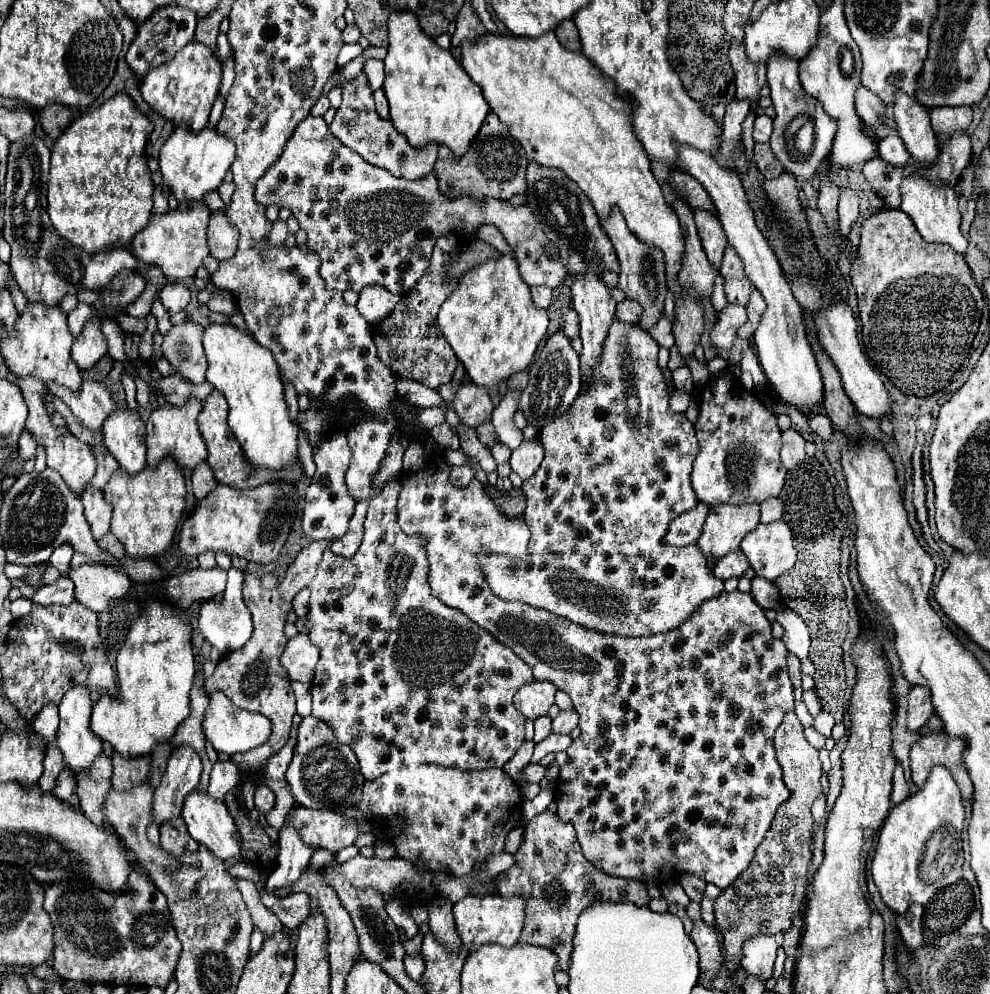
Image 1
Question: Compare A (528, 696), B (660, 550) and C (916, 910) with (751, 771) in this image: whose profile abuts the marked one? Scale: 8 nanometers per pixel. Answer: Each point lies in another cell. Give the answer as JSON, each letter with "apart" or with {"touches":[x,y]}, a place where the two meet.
{"A":{"touches":[548,682]},"B":{"touches":[557,614]},"C":"apart"}

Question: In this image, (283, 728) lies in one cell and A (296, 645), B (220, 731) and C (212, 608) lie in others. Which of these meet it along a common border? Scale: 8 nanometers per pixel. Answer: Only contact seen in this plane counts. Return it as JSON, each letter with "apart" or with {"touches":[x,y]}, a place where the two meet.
{"A":{"touches":[282,664]},"B":{"touches":[249,711]},"C":{"touches":[250,614]}}

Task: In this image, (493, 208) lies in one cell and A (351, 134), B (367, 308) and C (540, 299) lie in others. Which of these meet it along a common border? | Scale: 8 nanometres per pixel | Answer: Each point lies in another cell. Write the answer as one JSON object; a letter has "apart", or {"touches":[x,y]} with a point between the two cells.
{"A":{"touches":[373,164]},"B":{"touches":[384,288]},"C":{"touches":[546,286]}}

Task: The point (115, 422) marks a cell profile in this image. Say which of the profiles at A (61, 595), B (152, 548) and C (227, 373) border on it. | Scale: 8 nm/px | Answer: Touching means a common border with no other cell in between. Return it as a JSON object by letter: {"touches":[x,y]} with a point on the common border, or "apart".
{"A":"apart","B":{"touches":[131,473]},"C":"apart"}

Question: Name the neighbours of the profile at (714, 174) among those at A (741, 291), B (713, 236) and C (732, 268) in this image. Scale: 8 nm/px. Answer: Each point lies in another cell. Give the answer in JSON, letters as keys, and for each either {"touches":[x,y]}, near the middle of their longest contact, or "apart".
{"A":{"touches":[749,280]},"B":{"touches":[722,228]},"C":{"touches":[739,257]}}

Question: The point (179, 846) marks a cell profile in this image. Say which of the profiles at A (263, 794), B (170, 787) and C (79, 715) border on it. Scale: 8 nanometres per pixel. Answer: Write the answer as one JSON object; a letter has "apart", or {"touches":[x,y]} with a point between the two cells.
{"A":"apart","B":{"touches":[170,819]},"C":"apart"}

